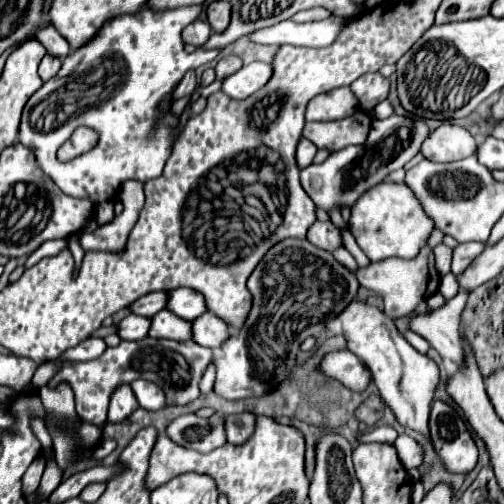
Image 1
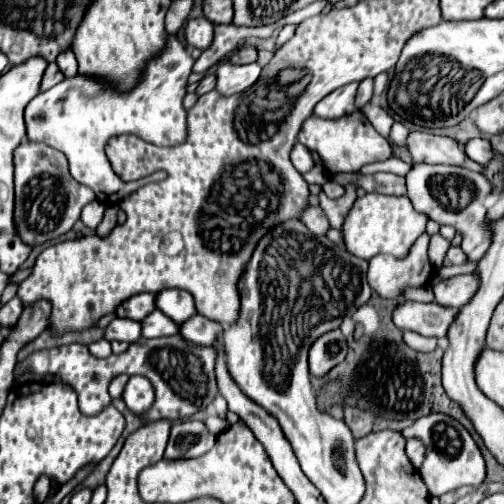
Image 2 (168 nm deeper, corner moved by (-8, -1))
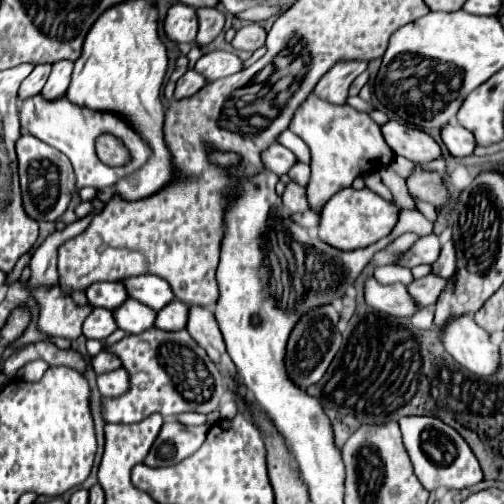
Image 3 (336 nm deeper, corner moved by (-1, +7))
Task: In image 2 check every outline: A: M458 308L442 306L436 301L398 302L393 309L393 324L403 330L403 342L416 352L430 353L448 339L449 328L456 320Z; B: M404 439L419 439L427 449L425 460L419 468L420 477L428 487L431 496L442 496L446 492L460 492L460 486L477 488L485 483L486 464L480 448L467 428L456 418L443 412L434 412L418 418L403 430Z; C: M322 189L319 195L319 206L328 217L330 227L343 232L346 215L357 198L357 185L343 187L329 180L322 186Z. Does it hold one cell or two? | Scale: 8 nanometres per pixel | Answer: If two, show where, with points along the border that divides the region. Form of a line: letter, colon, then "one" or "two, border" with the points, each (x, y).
A: two, border (403, 331), (410, 330), (433, 336), (440, 341)
B: one
C: two, border (345, 187), (345, 192), (336, 198), (329, 197), (322, 191)

